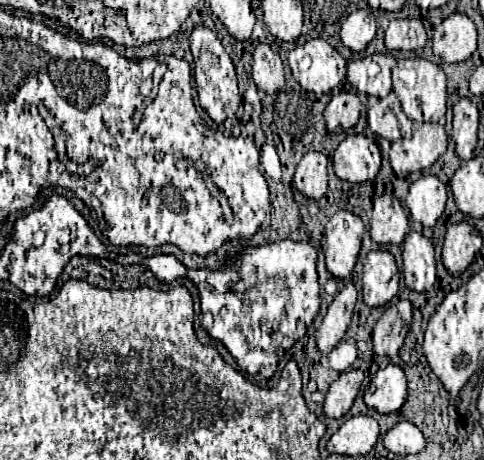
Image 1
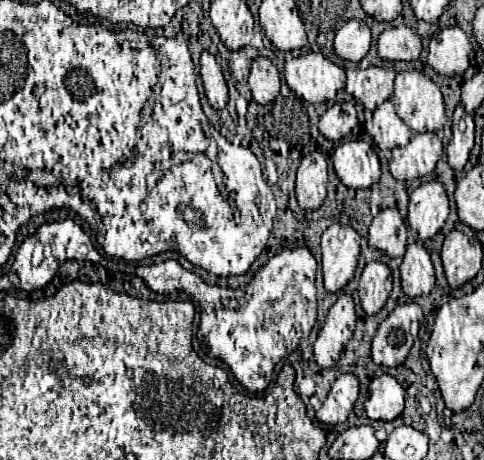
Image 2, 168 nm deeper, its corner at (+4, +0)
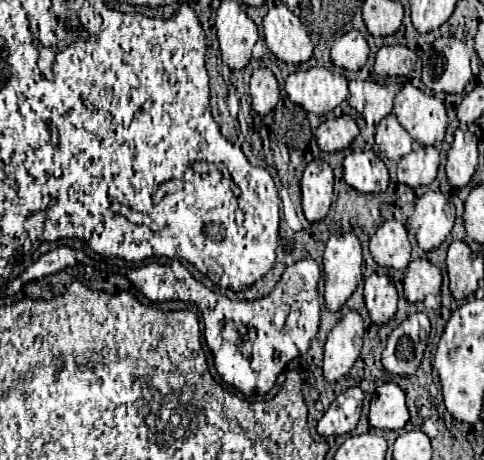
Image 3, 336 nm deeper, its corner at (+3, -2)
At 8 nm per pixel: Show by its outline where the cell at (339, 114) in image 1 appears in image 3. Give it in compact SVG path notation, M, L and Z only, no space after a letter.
M349 115L329 119L329 121L321 123L315 131L315 139L317 139L319 149L327 151L327 153L347 149L357 135L359 135L359 127Z

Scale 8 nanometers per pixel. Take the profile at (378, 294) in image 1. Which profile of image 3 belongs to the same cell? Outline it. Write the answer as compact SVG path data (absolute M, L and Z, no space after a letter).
M373 273L365 279L365 305L375 325L385 325L397 311L397 289L389 275Z

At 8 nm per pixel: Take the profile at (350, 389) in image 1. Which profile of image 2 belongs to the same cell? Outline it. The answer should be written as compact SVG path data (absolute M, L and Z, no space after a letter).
M344 373L332 383L326 401L316 411L316 419L326 425L344 423L356 399L358 399L358 379L352 373Z

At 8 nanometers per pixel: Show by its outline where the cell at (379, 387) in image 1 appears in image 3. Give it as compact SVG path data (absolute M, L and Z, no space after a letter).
M383 383L381 387L377 387L369 411L371 427L389 431L389 429L405 427L407 421L409 421L409 411L405 405L403 389L395 383Z

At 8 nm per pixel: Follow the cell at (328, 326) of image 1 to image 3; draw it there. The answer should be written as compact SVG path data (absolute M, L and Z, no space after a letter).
M349 311L331 331L325 343L323 373L327 381L343 379L359 359L363 347L363 319L357 311Z

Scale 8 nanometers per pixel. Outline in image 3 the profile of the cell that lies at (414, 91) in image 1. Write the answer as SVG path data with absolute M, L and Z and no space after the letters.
M405 85L395 97L393 111L411 139L421 145L441 145L447 127L447 113L441 99Z

